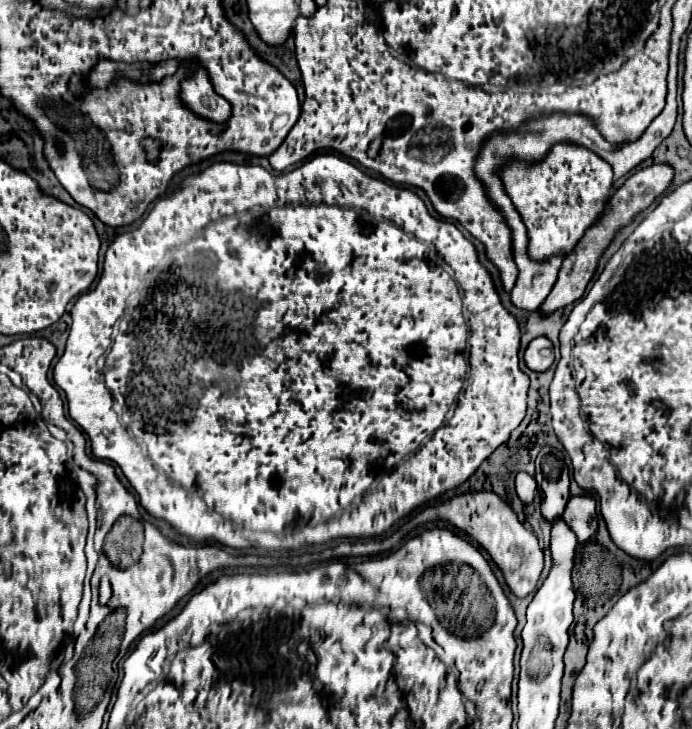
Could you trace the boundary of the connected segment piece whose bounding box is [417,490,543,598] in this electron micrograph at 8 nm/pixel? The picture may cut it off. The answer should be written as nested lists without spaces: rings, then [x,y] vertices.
[[[467,492],[467,494],[459,494],[453,496],[451,500],[445,502],[435,502],[433,506],[425,508],[417,518],[417,520],[447,520],[451,522],[455,528],[463,530],[467,536],[471,536],[473,540],[477,540],[487,554],[493,558],[493,562],[503,570],[505,582],[509,586],[509,590],[517,596],[517,598],[525,598],[527,594],[531,594],[537,588],[541,570],[543,570],[543,552],[539,548],[539,542],[535,538],[533,532],[529,532],[517,518],[517,514],[513,512],[513,508],[499,498],[495,492]]]

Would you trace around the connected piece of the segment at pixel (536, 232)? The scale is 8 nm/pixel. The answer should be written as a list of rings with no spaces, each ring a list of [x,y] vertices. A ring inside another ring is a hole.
[[[557,142],[547,152],[547,156],[539,162],[525,162],[525,160],[509,160],[497,170],[507,196],[521,212],[525,222],[529,244],[527,254],[535,262],[545,262],[555,254],[569,256],[579,240],[583,238],[585,230],[599,222],[603,216],[605,206],[613,196],[613,168],[595,152],[585,146]],[[595,204],[595,208],[593,208]]]

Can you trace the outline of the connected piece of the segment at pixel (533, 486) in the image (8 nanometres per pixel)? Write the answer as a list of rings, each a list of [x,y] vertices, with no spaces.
[[[519,472],[517,478],[515,478],[515,490],[517,490],[517,496],[521,498],[521,502],[531,504],[535,494],[537,494],[537,482],[533,480],[533,476]]]

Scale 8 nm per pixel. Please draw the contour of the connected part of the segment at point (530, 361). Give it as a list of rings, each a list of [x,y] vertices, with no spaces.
[[[545,336],[535,338],[535,340],[527,346],[523,360],[525,360],[525,366],[527,366],[529,370],[533,370],[533,372],[545,372],[545,370],[553,364],[553,360],[555,360],[551,340],[545,338]]]

